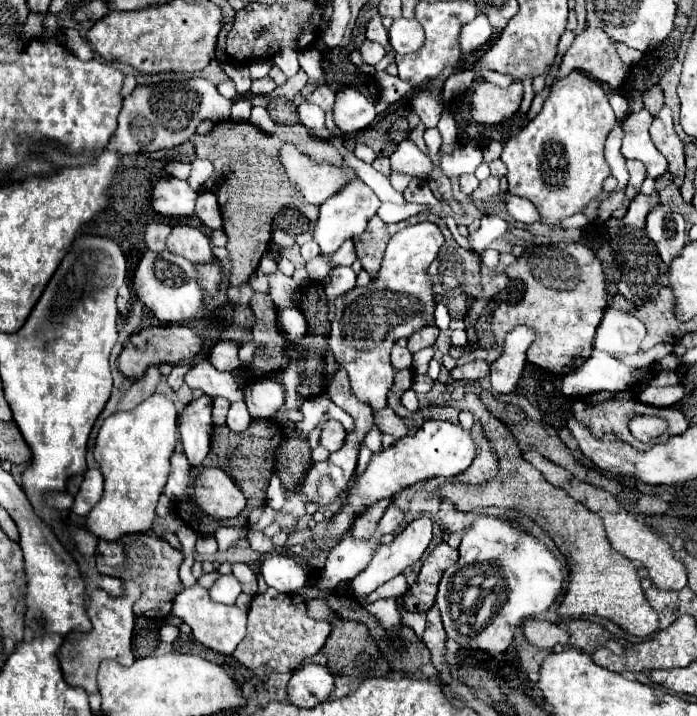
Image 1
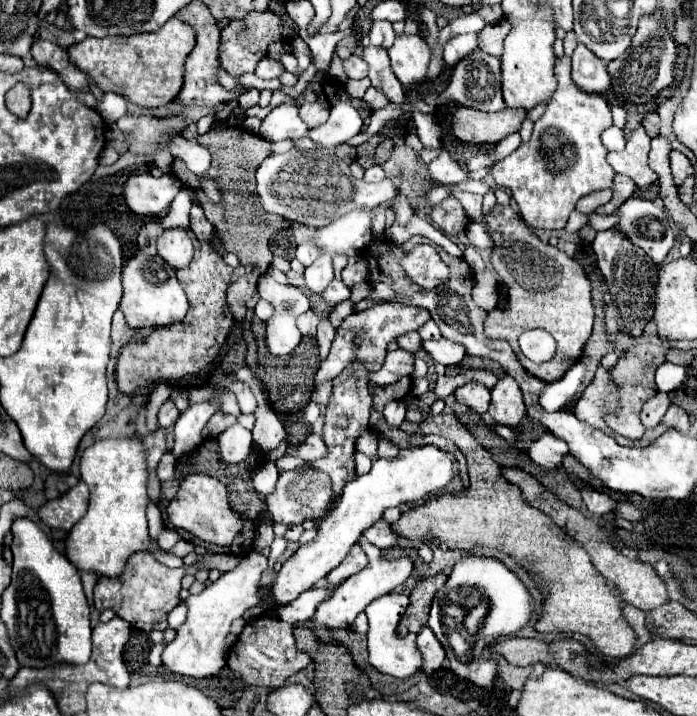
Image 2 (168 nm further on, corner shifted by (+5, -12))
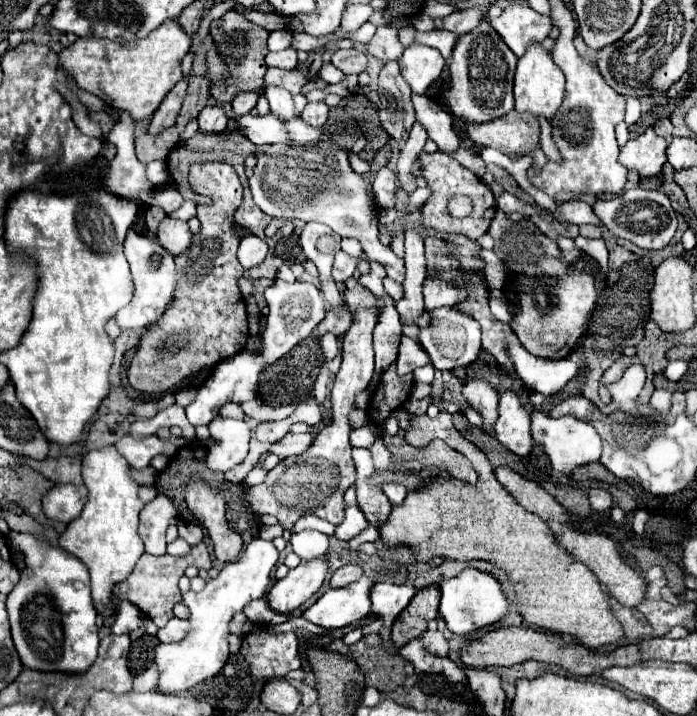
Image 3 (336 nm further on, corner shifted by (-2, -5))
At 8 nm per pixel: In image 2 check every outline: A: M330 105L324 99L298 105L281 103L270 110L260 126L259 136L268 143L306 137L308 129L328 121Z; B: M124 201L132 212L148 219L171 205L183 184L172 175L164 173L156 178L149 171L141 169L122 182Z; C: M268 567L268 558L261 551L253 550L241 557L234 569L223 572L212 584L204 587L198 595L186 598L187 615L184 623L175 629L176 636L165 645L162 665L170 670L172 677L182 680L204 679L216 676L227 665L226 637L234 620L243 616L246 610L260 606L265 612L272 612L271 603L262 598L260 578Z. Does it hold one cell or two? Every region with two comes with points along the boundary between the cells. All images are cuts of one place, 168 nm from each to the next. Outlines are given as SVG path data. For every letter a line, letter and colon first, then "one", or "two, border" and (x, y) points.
A: two, border (299, 104), (299, 118), (309, 128)
B: one
C: one

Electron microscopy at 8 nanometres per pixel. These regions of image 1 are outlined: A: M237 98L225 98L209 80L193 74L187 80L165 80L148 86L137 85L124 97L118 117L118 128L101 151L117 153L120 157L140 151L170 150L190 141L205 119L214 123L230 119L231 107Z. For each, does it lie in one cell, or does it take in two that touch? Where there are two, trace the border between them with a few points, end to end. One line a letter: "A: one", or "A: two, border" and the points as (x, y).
A: one

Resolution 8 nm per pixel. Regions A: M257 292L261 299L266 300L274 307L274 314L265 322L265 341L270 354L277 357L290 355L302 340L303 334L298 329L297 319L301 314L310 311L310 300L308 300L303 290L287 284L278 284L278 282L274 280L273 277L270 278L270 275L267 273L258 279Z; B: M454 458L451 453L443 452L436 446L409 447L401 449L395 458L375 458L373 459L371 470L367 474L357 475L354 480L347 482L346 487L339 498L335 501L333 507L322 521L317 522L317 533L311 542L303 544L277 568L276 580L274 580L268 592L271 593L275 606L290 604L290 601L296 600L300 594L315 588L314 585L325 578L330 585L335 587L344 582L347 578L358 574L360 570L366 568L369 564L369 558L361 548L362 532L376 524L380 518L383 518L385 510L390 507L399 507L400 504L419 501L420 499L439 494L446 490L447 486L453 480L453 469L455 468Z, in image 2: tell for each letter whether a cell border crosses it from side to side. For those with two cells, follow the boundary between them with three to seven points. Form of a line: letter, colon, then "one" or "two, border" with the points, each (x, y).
A: one
B: two, border (359, 543), (357, 542), (326, 576)

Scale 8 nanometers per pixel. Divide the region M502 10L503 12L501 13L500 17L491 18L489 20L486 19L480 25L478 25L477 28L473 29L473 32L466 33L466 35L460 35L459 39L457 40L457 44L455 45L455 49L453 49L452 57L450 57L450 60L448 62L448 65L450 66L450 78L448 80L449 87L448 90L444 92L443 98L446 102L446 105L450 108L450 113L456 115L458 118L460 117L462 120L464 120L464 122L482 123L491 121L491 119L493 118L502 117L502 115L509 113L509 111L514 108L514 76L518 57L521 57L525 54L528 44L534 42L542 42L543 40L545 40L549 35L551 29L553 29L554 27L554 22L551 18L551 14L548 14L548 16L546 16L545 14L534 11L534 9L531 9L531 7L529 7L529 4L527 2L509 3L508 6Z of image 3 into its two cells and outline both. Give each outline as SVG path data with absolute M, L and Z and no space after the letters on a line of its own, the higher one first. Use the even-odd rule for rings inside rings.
M527 2L509 3L508 6L502 10L503 12L500 17L491 18L488 20L488 23L491 24L491 27L495 29L498 37L501 37L501 40L505 42L507 47L509 47L517 57L525 54L528 44L545 40L554 27L551 14L546 16L545 14L534 11L534 9L529 7Z
M484 20L473 32L460 35L453 49L452 57L448 62L450 66L449 87L443 94L450 113L460 117L464 122L482 123L491 121L496 117L502 117L514 108L514 76L518 57L507 47L495 29Z

